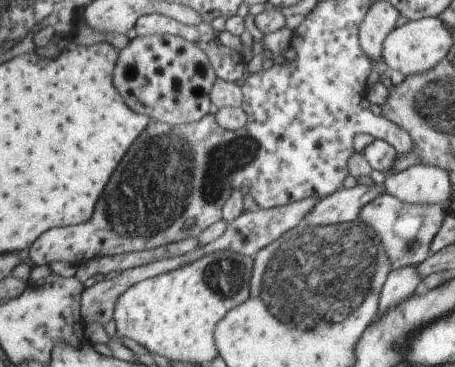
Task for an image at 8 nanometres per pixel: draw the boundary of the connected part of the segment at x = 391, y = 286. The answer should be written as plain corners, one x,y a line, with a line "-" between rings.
417,265
392,269
386,284
383,285
382,297
379,298
378,317
382,317
387,310
407,300
411,294
414,294
415,288
421,281
423,276
417,274

